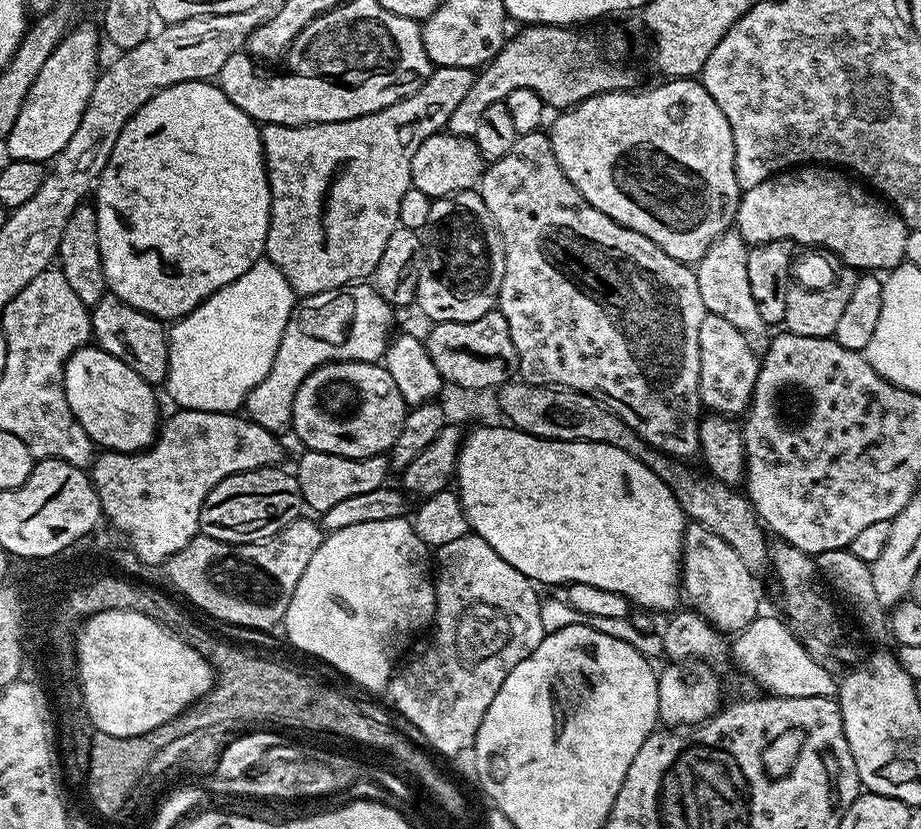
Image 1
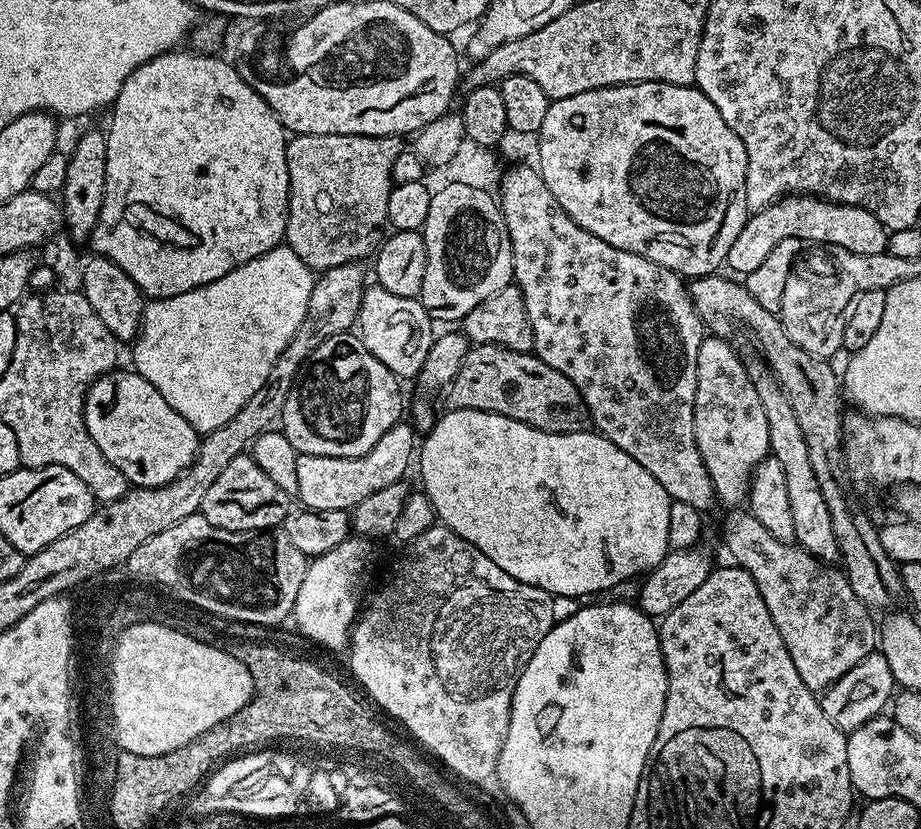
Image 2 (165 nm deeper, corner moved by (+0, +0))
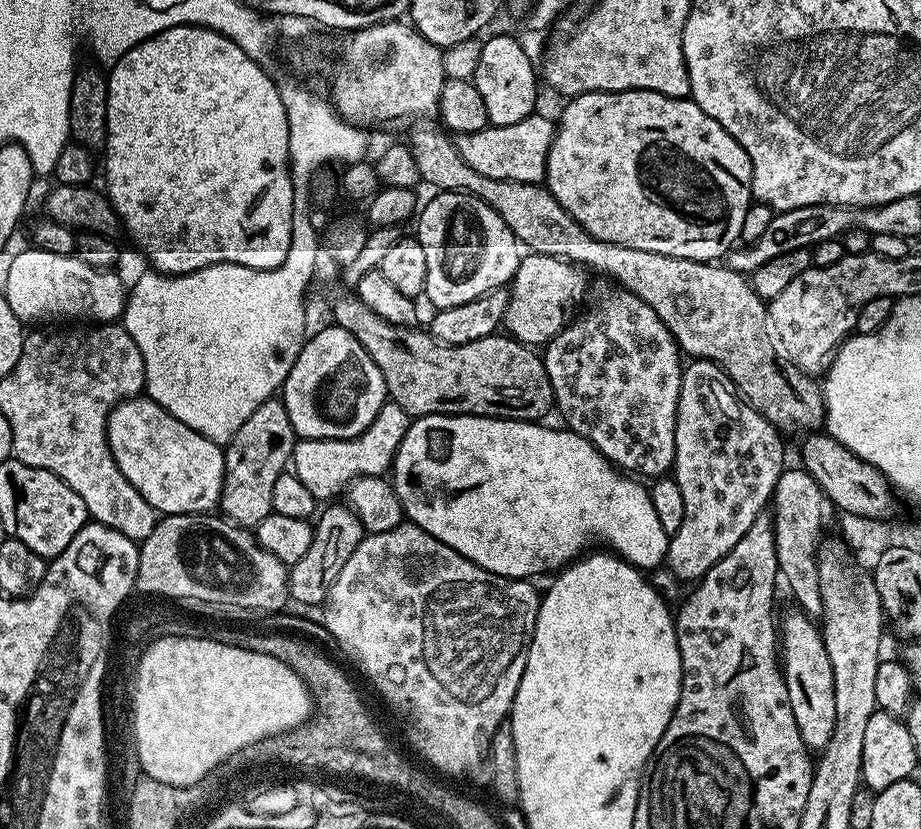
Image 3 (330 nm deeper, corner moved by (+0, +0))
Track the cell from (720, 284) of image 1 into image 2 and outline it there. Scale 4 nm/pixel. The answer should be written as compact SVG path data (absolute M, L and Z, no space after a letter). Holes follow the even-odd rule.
M749 363L747 369L748 377L756 383L758 399L762 401L762 410L766 410L766 426L770 430L768 451L771 456L778 458L778 462L786 474L790 514L794 517L795 543L805 548L811 556L817 556L819 560L832 562L833 559L835 561L839 557L840 551L838 542L834 538L834 526L830 523L830 510L826 510L826 502L822 498L818 478L814 478L814 470L810 467L810 452L806 450L806 440L802 438L802 428L798 426L798 418L794 418L790 398L786 398L782 386L769 372L767 364Z

